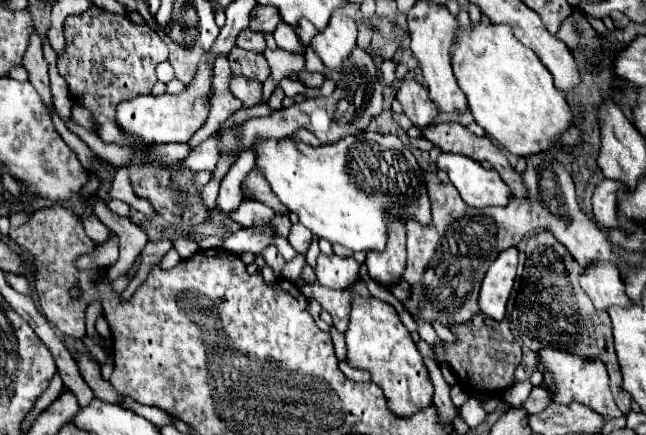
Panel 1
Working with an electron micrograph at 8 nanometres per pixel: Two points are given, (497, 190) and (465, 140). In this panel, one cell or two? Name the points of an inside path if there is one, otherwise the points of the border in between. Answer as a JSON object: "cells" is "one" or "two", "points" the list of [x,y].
{"cells":"two","points":[[442,152],[464,155],[470,157],[471,159],[474,159],[475,161],[480,162]]}

